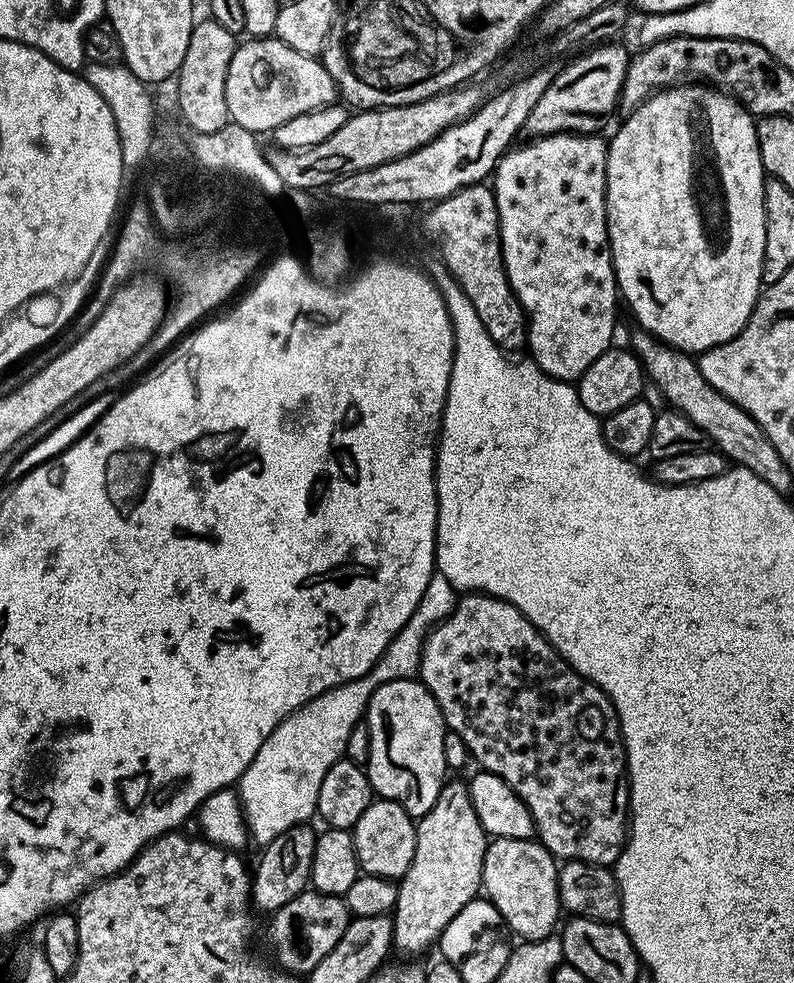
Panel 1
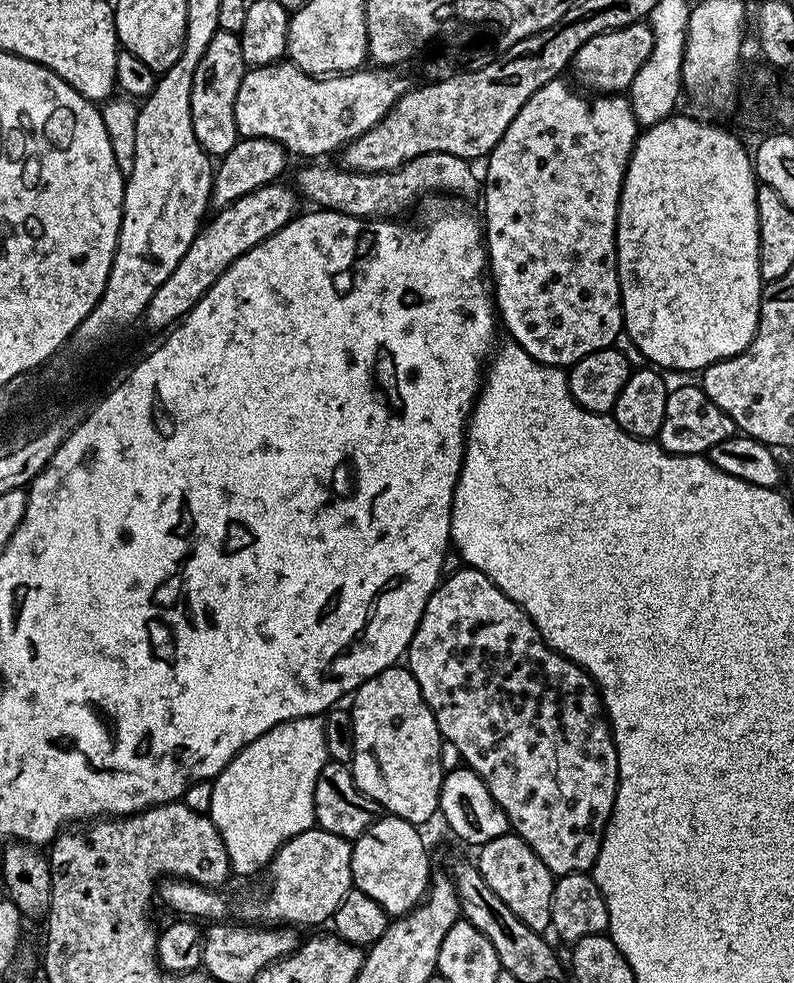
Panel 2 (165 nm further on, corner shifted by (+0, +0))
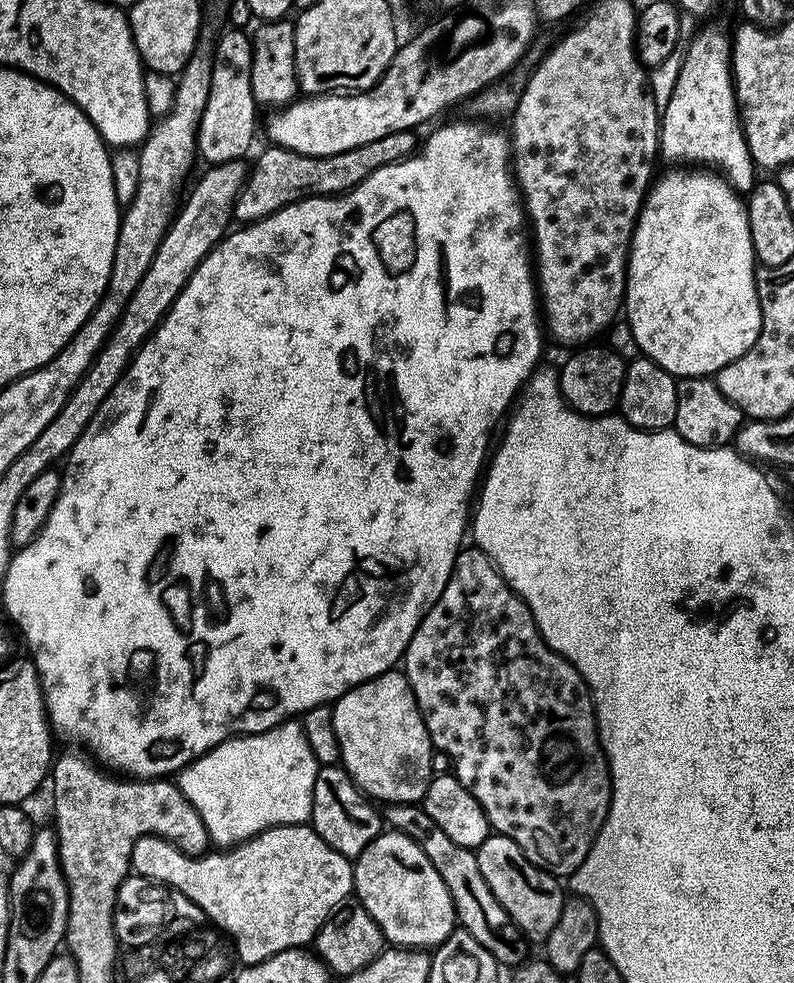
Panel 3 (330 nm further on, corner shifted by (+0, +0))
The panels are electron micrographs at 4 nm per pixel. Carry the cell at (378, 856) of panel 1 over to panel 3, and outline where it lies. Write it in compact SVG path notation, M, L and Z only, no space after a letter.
M395 830L381 831L379 836L367 844L360 855L355 857L352 869L352 882L355 899L368 911L370 918L380 928L385 941L389 945L417 950L434 950L446 938L457 931L458 921L454 902L450 898L450 890L446 890L446 882L434 870L430 858L422 854L422 850L406 834Z

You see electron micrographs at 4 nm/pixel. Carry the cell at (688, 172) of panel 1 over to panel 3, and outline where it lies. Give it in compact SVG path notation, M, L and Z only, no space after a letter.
M677 167L677 172L668 172L664 177L657 179L649 187L644 203L640 206L640 217L636 220L636 228L632 231L632 242L628 250L628 270L624 286L623 315L628 315L628 328L632 331L632 340L641 348L643 355L662 366L671 376L687 378L689 376L711 377L721 372L730 362L734 362L754 342L762 326L760 313L760 299L756 293L756 270L758 261L756 251L750 238L750 222L748 210L741 193L724 179L723 175L712 170L689 170L687 167Z

